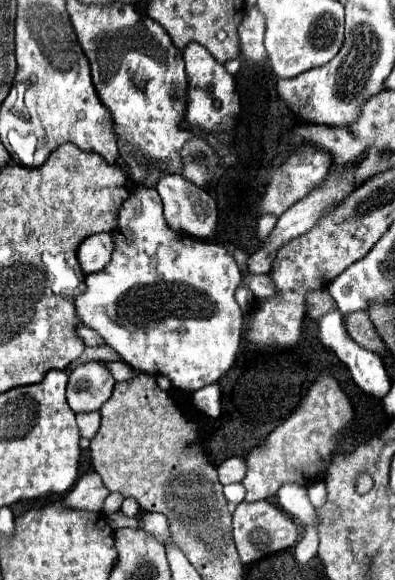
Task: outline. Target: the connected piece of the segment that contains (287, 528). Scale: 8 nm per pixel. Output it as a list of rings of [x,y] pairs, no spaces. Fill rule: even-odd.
[[[267,500],[259,502],[241,502],[237,510],[233,512],[233,538],[237,544],[239,556],[243,564],[249,564],[253,560],[260,560],[279,552],[287,550],[297,544],[297,526],[295,522],[281,512],[277,506],[273,506]]]

